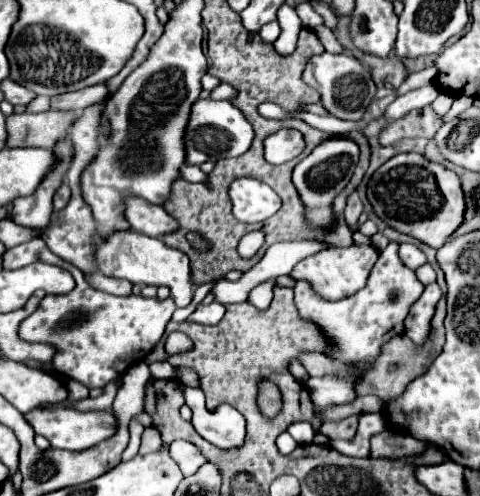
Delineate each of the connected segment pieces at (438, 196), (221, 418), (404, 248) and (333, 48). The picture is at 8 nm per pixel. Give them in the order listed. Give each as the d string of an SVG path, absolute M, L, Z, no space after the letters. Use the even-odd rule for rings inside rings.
M400 153L388 159L368 181L366 197L372 211L392 229L438 249L462 223L464 195L454 171L430 163L420 153Z
M184 387L184 397L185 404L192 409L192 425L200 437L220 449L244 443L246 423L232 405L220 405L214 411L208 411L201 388Z
M402 243L400 245L400 259L410 269L416 269L416 267L420 267L420 265L426 263L424 253L416 245L410 245L410 243Z
M325 25L317 26L314 29L314 33L318 35L318 39L320 39L320 43L324 45L324 49L328 51L328 53L344 53L344 49L342 49L342 45L336 41L336 37L334 33L326 27Z

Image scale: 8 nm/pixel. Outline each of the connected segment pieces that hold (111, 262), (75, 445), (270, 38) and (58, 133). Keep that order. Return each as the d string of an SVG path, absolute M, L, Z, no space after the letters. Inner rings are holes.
M116 231L112 235L104 235L96 239L96 265L108 277L128 279L138 285L168 285L172 291L172 299L176 307L184 308L192 301L192 281L190 281L190 265L188 257L164 245L160 239L136 233L136 231Z
M32 409L30 413L24 415L26 421L34 427L34 431L50 441L50 447L56 449L72 449L72 451L84 451L116 431L116 421L112 417L112 411L90 411L90 413L80 413L80 411L66 411L66 409Z
M276 20L271 21L266 23L266 25L260 29L260 37L262 37L264 41L268 41L268 43L273 44L279 37L280 31L279 23Z
M66 111L46 113L12 113L6 117L6 147L40 147L52 149L72 125L72 115Z

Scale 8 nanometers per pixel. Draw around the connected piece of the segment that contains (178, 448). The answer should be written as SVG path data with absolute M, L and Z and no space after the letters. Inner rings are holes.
M174 441L174 443L170 445L170 455L172 455L174 463L180 467L180 471L182 471L184 477L196 473L198 467L206 463L206 459L202 457L200 449L194 447L194 445L188 443L188 441Z

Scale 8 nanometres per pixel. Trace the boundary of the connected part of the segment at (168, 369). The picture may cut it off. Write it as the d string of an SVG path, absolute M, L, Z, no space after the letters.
M154 361L152 365L150 365L150 373L154 375L154 377L172 377L172 373L174 373L174 367L168 363L168 361Z

